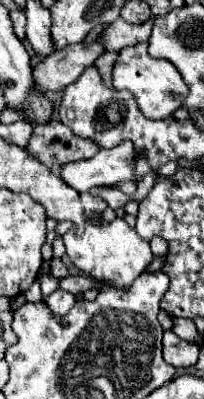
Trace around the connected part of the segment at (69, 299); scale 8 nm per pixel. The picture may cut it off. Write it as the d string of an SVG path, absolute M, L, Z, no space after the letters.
M55 290L51 296L45 298L45 304L51 308L51 312L55 312L59 316L67 314L73 308L75 302L77 302L77 298L71 292L65 292L65 290Z

